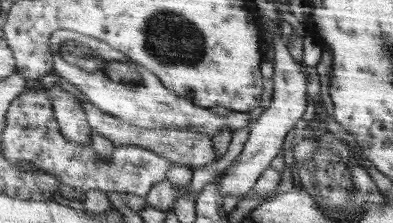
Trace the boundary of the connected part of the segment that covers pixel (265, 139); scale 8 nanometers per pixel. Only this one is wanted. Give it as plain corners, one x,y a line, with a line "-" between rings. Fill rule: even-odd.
280,35
273,38
273,47
275,48
274,75
266,110
251,124
249,137
244,143
240,158
237,158
228,168
228,172
220,177
222,179
220,189
224,197
231,195
240,199
252,190
252,187
259,182
260,175
266,173
266,167
270,165
270,161
278,155
284,143
284,137
298,123
298,119
302,119
306,109
306,77
302,73
302,65
292,57
286,41

